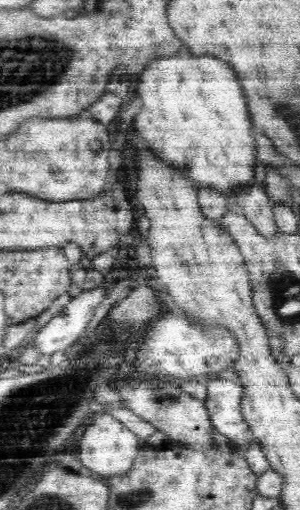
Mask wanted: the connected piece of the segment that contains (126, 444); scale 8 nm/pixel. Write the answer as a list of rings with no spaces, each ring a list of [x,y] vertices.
[[[100,413],[81,439],[79,458],[82,465],[92,471],[94,477],[105,479],[114,475],[124,475],[134,465],[138,447],[142,444],[141,439],[124,423],[120,423],[113,415]]]

